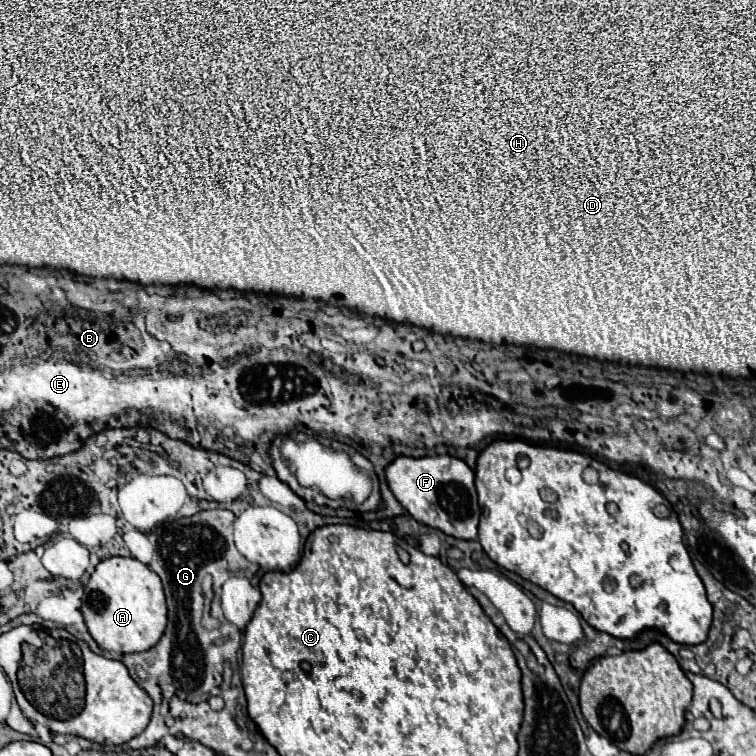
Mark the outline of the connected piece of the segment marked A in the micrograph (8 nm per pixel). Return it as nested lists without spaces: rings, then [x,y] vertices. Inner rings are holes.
[[[110,557],[96,565],[90,581],[84,587],[80,611],[84,615],[84,623],[90,631],[90,635],[98,643],[98,647],[104,651],[118,651],[122,655],[144,653],[144,651],[152,649],[162,639],[162,635],[166,631],[166,621],[168,621],[168,609],[166,609],[166,599],[164,599],[164,589],[162,589],[160,577],[132,557]]]

